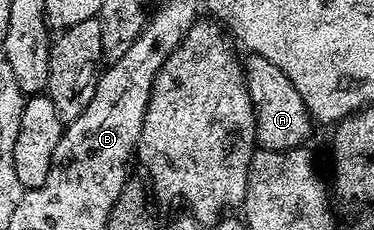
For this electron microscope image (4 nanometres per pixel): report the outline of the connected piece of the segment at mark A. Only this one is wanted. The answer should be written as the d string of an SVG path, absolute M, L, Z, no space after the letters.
M249 54L247 58L243 60L244 80L248 82L250 99L256 109L257 144L265 151L289 151L305 146L308 140L304 139L311 137L314 120L302 93L298 93L294 81L290 81L278 65L266 61L266 57Z

